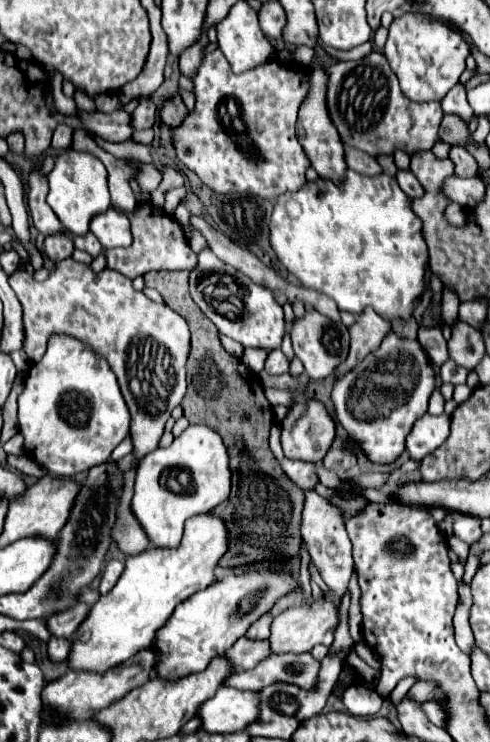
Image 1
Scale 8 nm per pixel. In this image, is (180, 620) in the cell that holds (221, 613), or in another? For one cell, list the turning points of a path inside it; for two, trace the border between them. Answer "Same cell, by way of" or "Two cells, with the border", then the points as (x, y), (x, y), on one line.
Same cell, by way of (180, 623)

